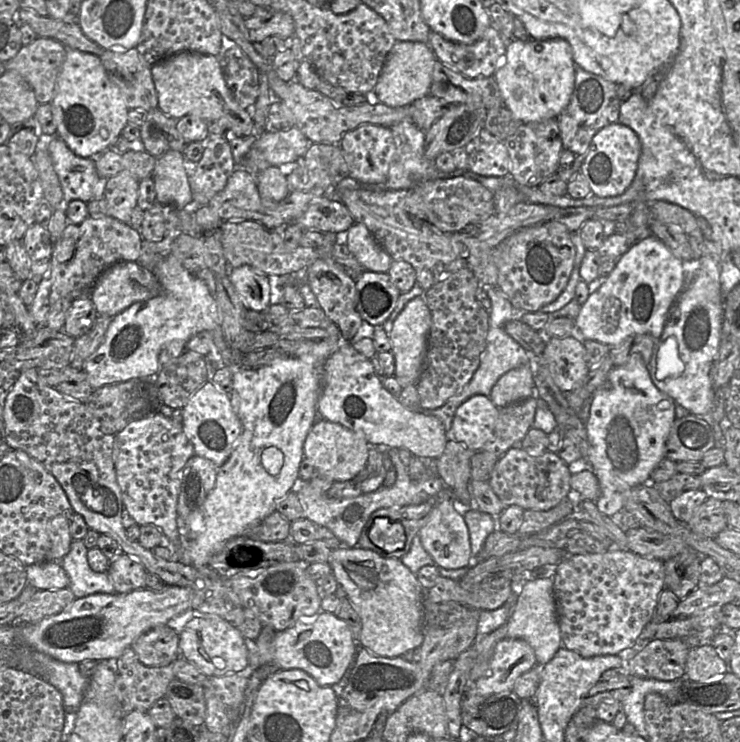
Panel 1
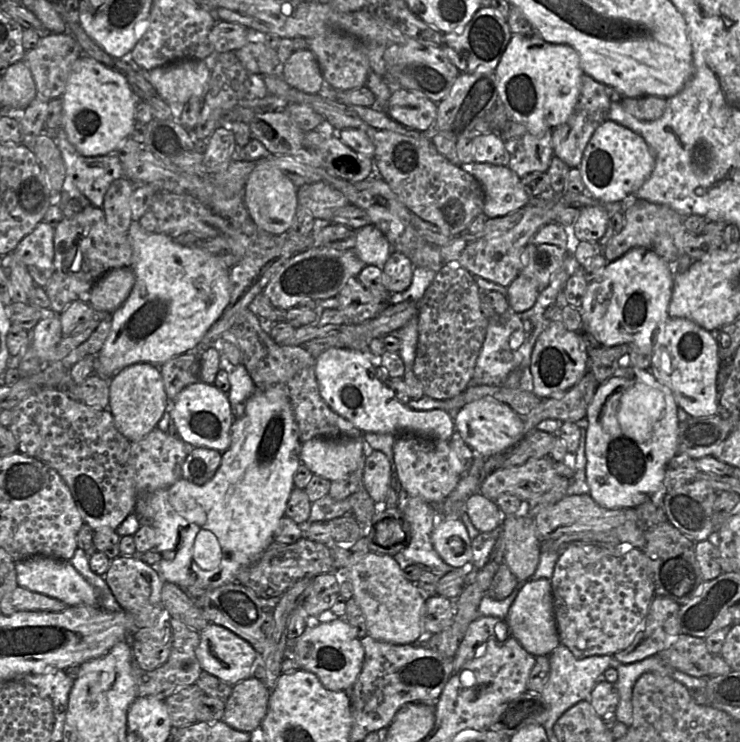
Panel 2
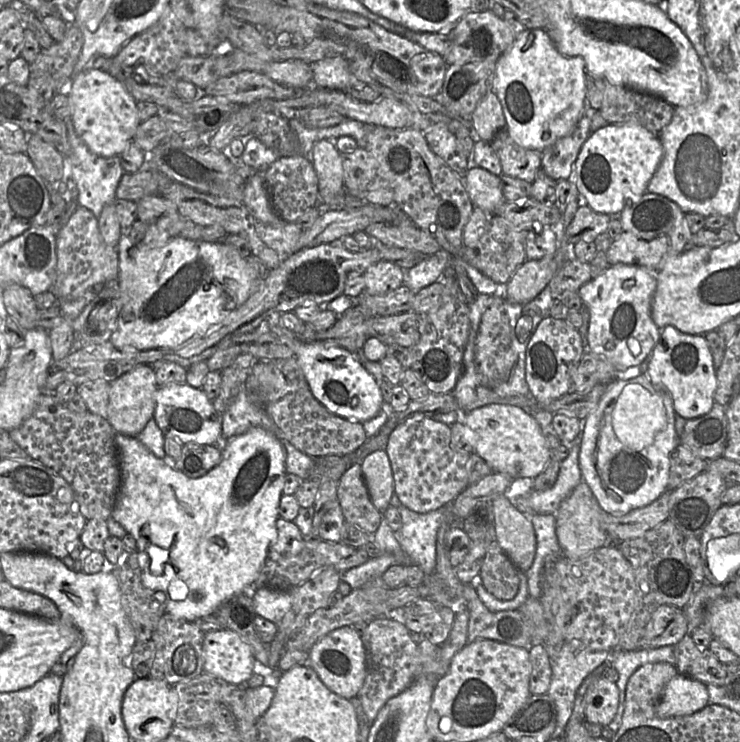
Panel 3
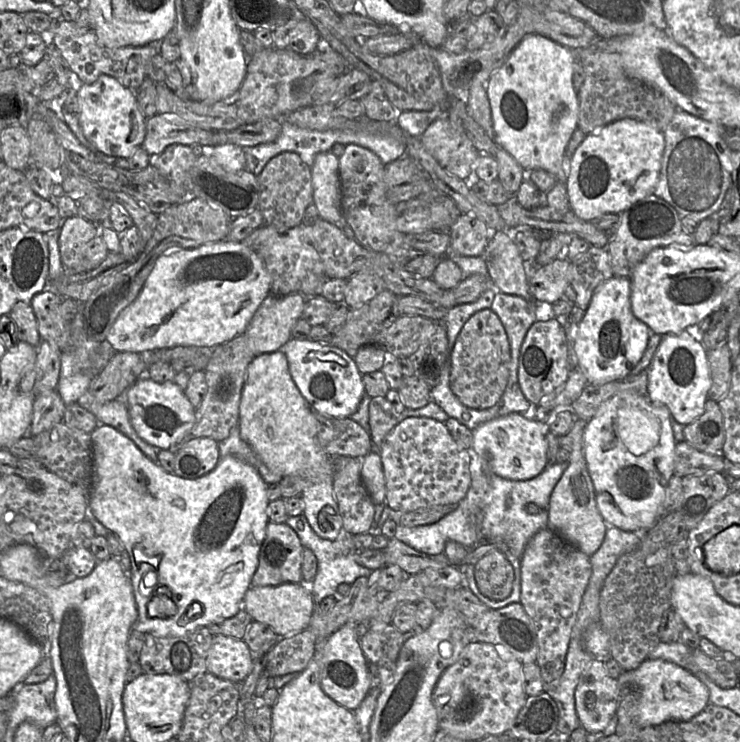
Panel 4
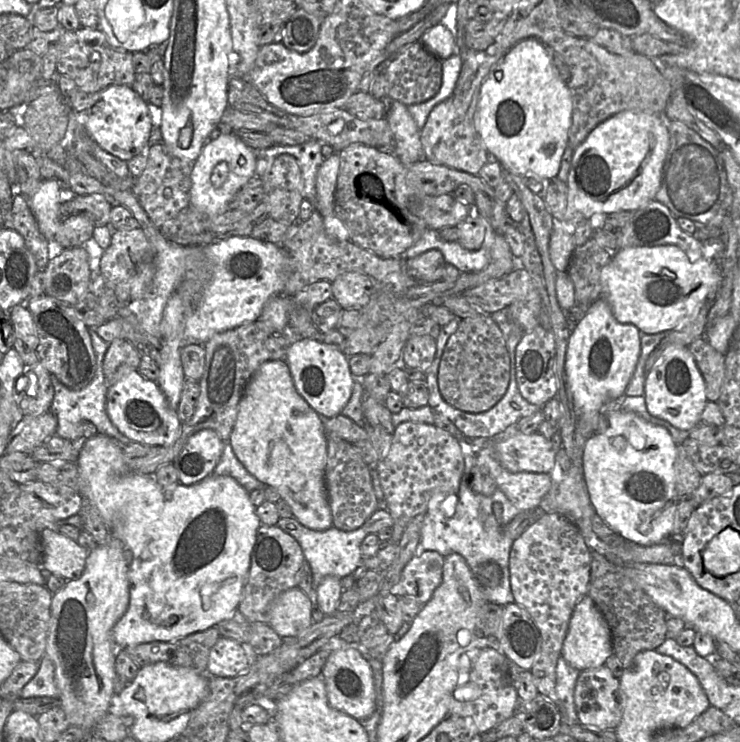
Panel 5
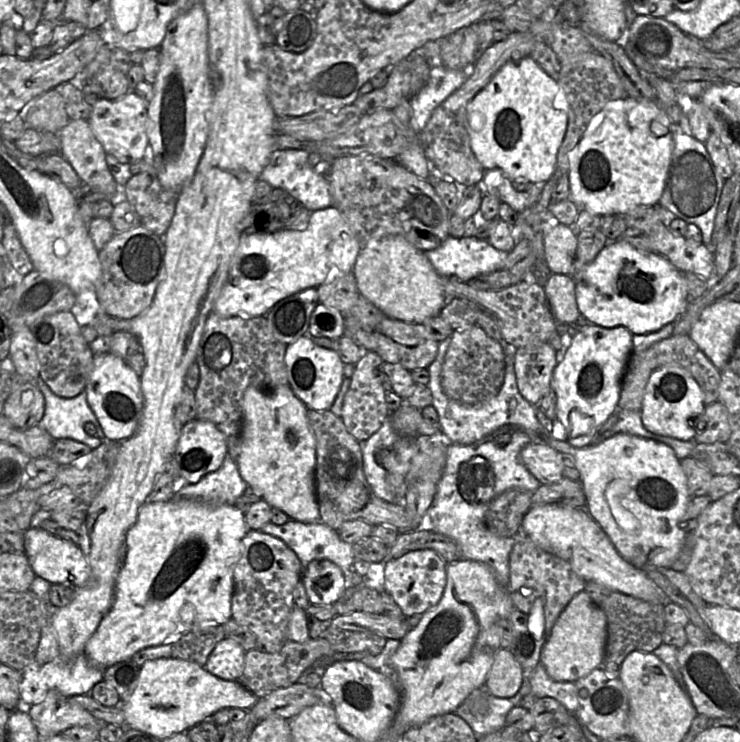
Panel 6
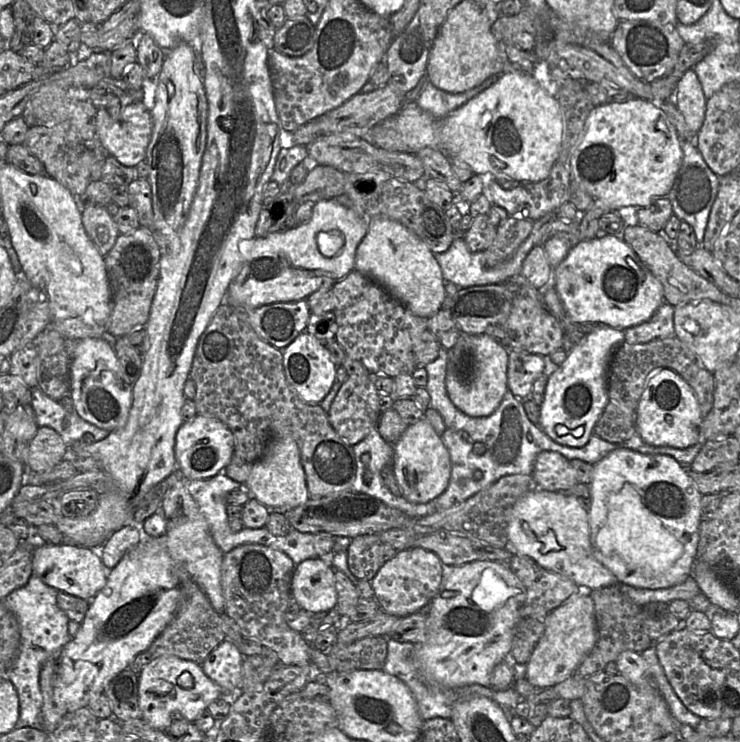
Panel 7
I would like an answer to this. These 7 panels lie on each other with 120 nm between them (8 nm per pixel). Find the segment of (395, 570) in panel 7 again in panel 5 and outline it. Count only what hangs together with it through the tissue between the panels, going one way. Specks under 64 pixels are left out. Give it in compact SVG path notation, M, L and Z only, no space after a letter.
M437 551L418 552L404 567L395 594L413 597L426 604L443 581L445 557Z

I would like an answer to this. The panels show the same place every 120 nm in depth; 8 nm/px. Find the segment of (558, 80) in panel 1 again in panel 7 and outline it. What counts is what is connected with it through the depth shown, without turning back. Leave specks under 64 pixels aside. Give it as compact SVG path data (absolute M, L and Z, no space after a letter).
M516 68L500 74L489 88L442 118L423 110L416 101L405 102L391 117L372 127L362 138L392 152L416 154L430 147L443 151L449 158L467 163L474 174L489 173L494 177L509 177L523 183L534 183L548 177L560 155L563 137L563 118L560 104L535 78Z

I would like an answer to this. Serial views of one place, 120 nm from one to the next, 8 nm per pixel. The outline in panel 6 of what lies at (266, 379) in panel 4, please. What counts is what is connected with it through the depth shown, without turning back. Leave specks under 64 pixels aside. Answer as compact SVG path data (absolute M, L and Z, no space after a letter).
M289 384L271 391L249 387L242 399L242 428L236 464L242 479L272 508L282 510L292 520L314 523L320 521L315 483L316 442L307 412L308 408L296 397Z

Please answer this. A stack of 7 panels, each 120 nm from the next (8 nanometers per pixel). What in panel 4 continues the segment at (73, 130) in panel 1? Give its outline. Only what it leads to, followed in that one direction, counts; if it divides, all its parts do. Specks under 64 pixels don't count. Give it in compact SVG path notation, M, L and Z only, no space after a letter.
M103 74L90 84L78 84L78 118L84 136L102 153L130 158L146 134L146 117L140 110L134 92L117 79Z

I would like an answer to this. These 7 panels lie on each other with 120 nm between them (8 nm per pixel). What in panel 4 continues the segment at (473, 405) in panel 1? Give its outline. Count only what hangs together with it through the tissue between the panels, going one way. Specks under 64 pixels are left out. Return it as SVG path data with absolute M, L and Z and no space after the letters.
M511 413L485 422L472 431L472 449L498 476L509 480L528 480L539 475L548 465L544 429L547 425Z

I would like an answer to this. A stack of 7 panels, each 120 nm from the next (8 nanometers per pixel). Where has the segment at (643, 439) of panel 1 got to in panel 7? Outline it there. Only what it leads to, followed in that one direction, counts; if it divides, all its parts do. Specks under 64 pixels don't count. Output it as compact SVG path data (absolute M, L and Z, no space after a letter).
M628 448L612 450L593 464L593 468L593 479L588 484L591 493L591 505L588 510L590 539L595 557L616 576L618 583L637 588L659 589L677 585L692 576L694 564L698 559L699 526L703 514L700 506L702 494L698 491L688 471L671 456L642 454Z

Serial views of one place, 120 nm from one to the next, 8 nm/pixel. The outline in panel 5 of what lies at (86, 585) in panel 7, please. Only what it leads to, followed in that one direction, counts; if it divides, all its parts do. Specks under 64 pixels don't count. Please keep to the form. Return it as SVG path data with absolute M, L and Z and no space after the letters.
M55 527L40 532L42 547L41 567L51 574L60 575L68 581L82 576L89 551L76 541L60 534Z

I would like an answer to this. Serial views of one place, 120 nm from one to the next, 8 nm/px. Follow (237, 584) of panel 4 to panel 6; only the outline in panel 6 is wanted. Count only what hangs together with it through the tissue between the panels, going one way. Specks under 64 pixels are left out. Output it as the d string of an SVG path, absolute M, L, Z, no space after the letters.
M176 498L165 502L149 502L146 501L141 507L136 523L128 530L124 544L124 560L119 569L113 604L110 610L101 620L98 628L87 641L83 654L88 660L104 669L115 663L131 659L138 651L164 644L170 644L176 641L182 635L209 624L226 624L231 618L231 602L233 595L233 574L236 564L242 554L242 539L250 531L245 521L245 514L231 505L212 505L203 503L198 500Z

